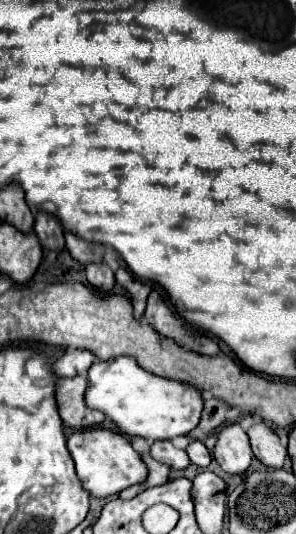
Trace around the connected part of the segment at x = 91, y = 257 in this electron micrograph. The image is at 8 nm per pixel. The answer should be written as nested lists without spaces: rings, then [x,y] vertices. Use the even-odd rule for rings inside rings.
[[[65,232],[65,240],[67,240],[67,250],[71,252],[71,256],[79,262],[79,264],[91,264],[91,262],[103,262],[103,254],[105,248],[101,244],[93,244],[93,242],[85,242],[81,238],[77,238],[71,232]]]

